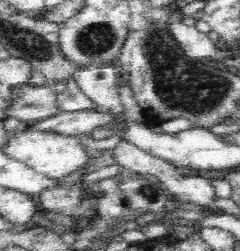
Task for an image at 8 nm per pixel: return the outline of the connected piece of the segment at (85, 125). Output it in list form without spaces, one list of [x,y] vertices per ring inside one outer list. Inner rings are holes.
[[[76,111],[60,112],[56,116],[39,120],[30,125],[33,128],[44,128],[46,131],[56,131],[65,135],[76,136],[78,134],[89,134],[96,127],[112,122],[113,115],[109,112],[99,111]]]

